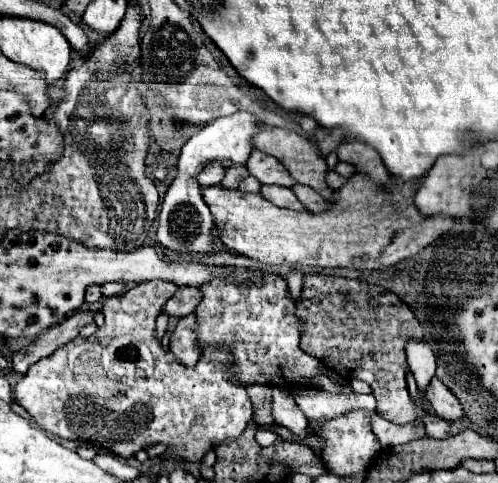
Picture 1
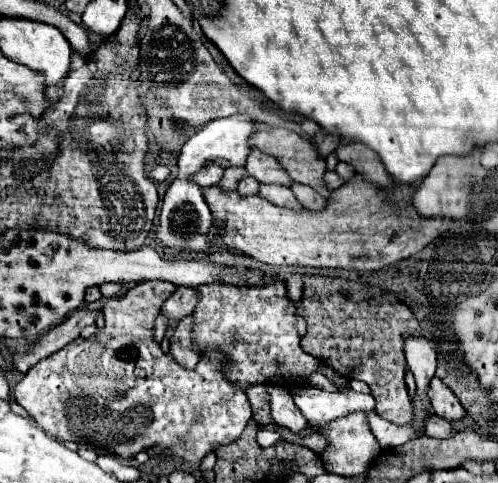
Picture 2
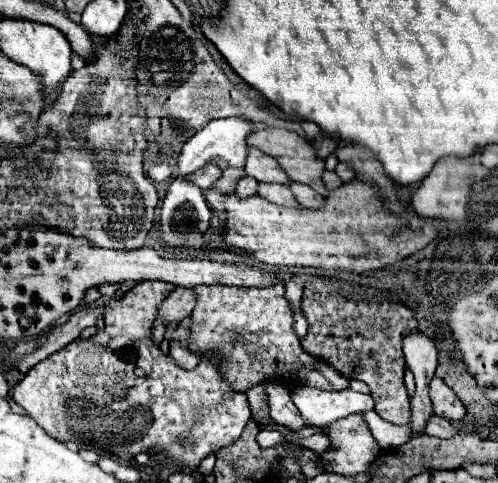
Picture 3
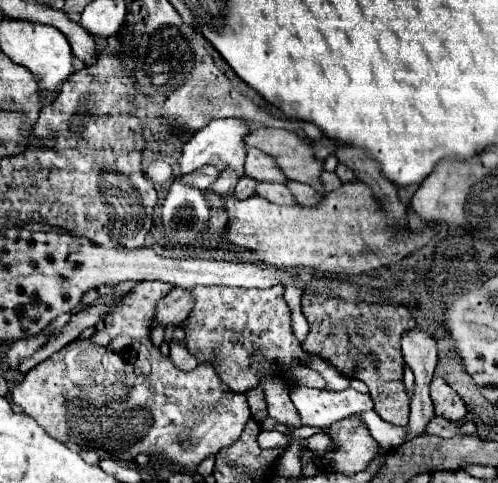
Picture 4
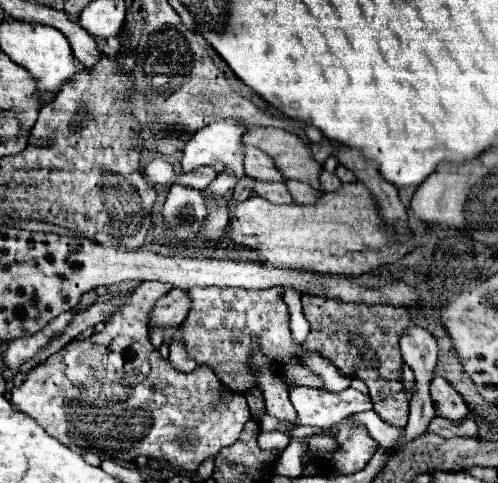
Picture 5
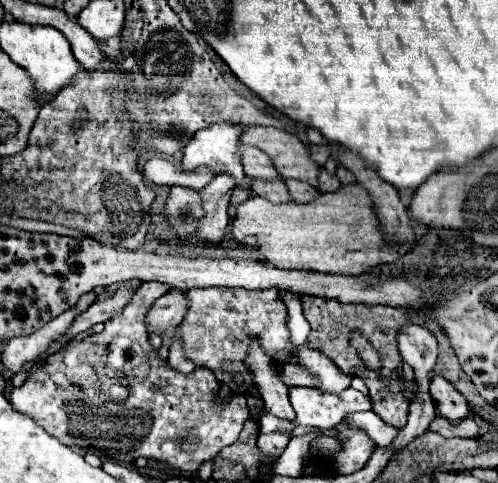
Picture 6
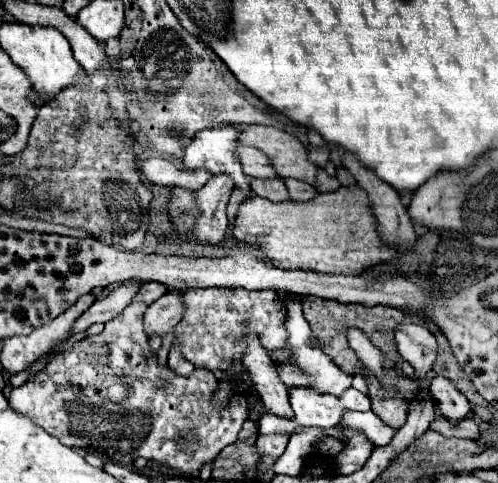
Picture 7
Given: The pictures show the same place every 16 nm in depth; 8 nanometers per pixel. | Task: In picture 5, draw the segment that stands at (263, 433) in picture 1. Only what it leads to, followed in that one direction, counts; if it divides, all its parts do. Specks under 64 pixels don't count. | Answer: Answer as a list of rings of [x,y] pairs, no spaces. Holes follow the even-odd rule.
[[[279,431],[261,432],[258,435],[257,443],[260,446],[260,450],[266,450],[266,452],[282,452],[286,448],[288,440],[286,440],[286,434],[282,434]]]

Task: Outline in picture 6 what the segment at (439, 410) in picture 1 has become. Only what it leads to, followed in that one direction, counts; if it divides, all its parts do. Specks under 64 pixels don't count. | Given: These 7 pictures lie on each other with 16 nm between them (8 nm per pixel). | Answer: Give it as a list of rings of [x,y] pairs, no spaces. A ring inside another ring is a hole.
[[[434,376],[430,382],[430,396],[438,406],[438,412],[448,420],[462,420],[470,414],[468,400],[442,376]]]

